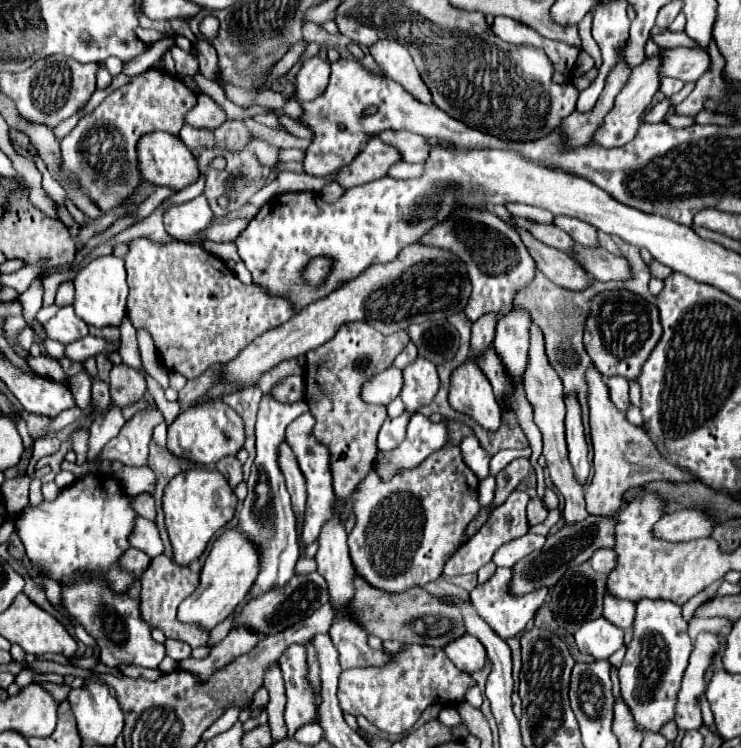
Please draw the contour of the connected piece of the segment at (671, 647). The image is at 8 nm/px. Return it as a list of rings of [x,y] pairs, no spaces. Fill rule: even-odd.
[[[639,599],[637,601],[637,613],[633,621],[633,639],[627,647],[627,655],[623,659],[623,665],[619,669],[619,681],[621,681],[621,695],[629,709],[633,711],[633,717],[637,719],[637,727],[641,731],[659,731],[661,725],[671,721],[675,717],[675,697],[681,687],[681,677],[687,669],[689,653],[693,651],[693,643],[687,635],[687,621],[681,615],[681,607],[673,601],[665,599]]]

